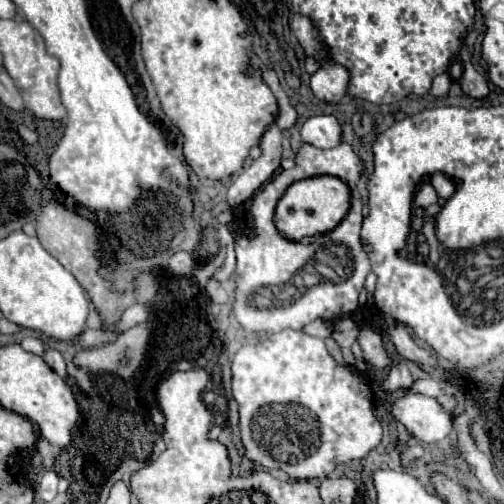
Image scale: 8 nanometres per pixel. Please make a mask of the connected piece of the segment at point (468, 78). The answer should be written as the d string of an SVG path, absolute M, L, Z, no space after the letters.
M465 42L462 44L460 51L460 58L462 65L464 65L464 71L462 71L462 77L460 77L460 87L466 95L474 97L474 99L482 99L488 95L488 83L486 79L472 67L471 55L468 46Z

